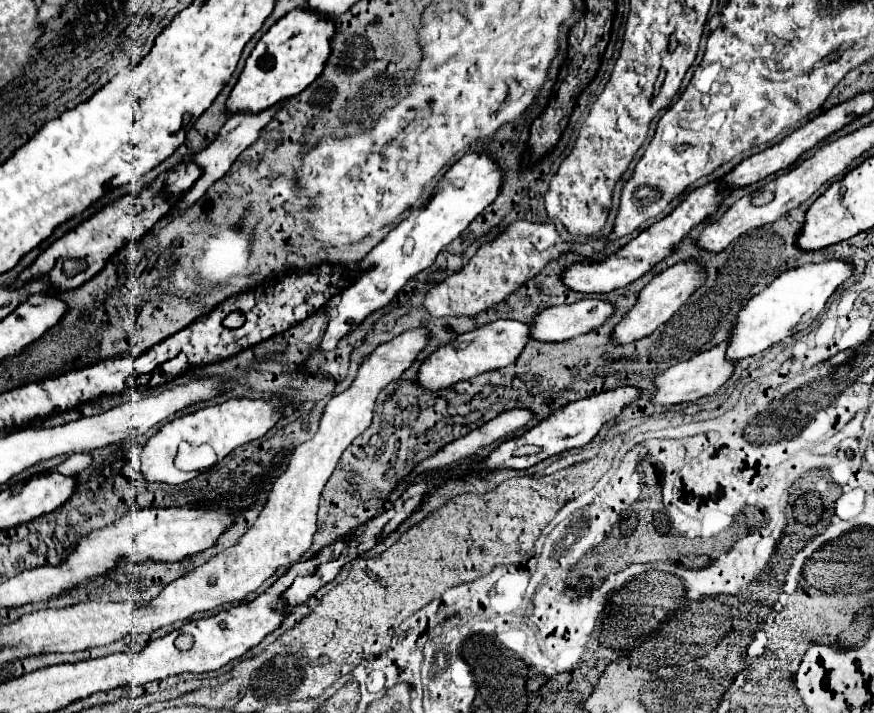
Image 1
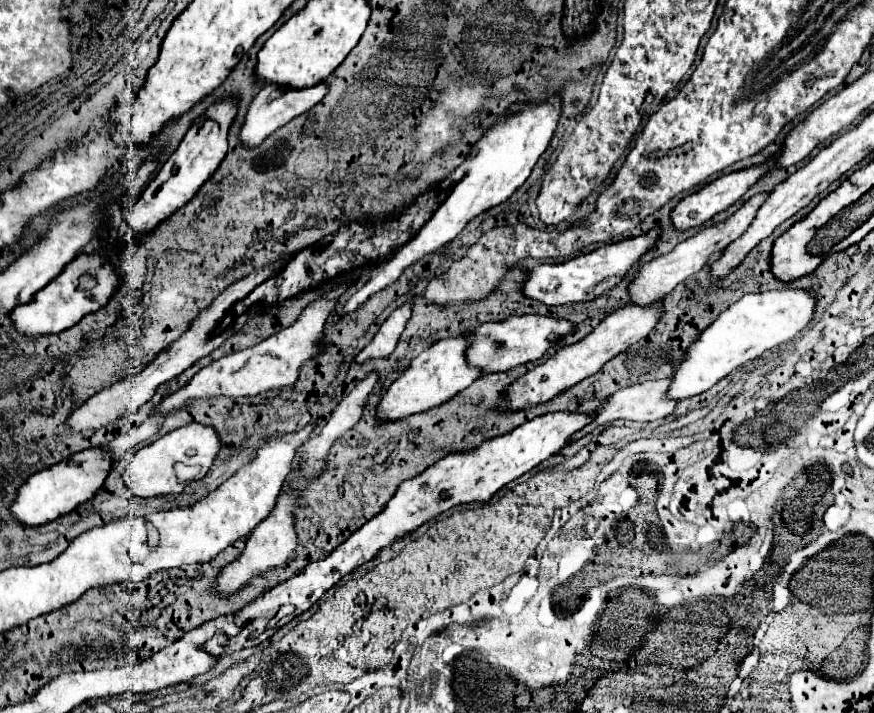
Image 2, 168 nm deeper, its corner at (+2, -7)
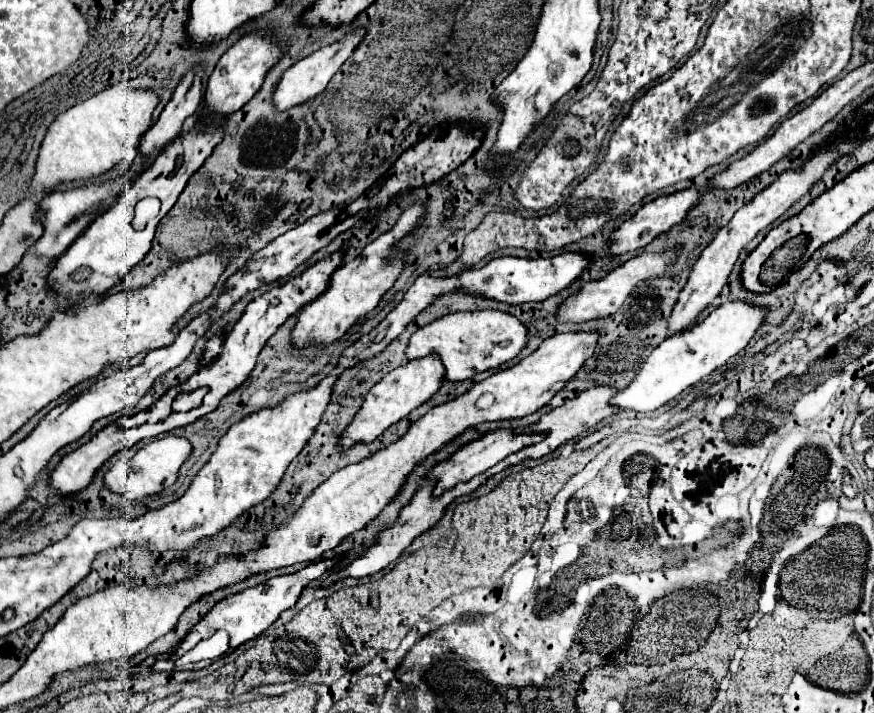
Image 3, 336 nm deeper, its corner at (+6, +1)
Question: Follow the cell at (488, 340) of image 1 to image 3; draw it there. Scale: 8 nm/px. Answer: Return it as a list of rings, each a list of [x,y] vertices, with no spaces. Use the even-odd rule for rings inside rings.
[[[427,356],[421,360],[407,362],[387,376],[383,376],[381,382],[377,382],[369,394],[365,396],[365,402],[361,404],[359,412],[355,414],[353,422],[345,428],[345,432],[339,438],[339,448],[347,450],[359,442],[373,442],[379,438],[389,426],[405,418],[413,408],[419,408],[423,402],[427,402],[441,386],[443,386],[443,364],[439,362],[437,356]]]

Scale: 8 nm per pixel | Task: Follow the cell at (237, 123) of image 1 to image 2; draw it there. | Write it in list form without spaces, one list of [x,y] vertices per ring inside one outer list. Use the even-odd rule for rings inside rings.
[[[321,82],[317,86],[311,86],[311,88],[303,88],[303,90],[281,90],[279,86],[263,86],[261,92],[253,98],[247,114],[245,114],[245,120],[243,120],[243,126],[239,130],[239,144],[243,148],[257,148],[269,134],[273,134],[275,130],[279,130],[281,126],[285,126],[289,120],[293,120],[295,116],[307,112],[309,108],[313,108],[323,96],[327,94],[327,84]]]

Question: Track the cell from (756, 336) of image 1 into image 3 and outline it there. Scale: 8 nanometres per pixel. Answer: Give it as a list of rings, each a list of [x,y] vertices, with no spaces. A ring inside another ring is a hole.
[[[725,302],[723,306],[713,310],[701,324],[695,324],[683,334],[663,340],[663,344],[659,344],[649,354],[645,366],[639,368],[635,378],[623,388],[623,394],[615,394],[611,402],[625,410],[651,412],[661,404],[675,400],[685,388],[697,384],[701,378],[723,366],[731,356],[739,354],[749,344],[755,330],[761,326],[765,314],[765,308],[759,306],[745,302]]]

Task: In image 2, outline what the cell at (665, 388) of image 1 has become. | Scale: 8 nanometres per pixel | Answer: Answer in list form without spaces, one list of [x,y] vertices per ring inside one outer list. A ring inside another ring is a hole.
[[[671,378],[665,380],[649,380],[643,384],[635,384],[623,390],[617,390],[609,396],[603,408],[597,410],[597,416],[593,422],[589,422],[583,430],[579,430],[573,438],[579,440],[581,436],[589,434],[595,426],[607,424],[613,420],[635,420],[635,422],[651,422],[665,418],[675,412],[679,402],[671,402],[667,398],[667,386],[671,384]]]

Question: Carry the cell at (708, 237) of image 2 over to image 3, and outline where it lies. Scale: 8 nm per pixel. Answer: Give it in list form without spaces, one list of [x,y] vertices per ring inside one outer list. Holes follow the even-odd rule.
[[[667,250],[667,252],[663,252],[663,254],[641,254],[641,256],[637,256],[637,258],[631,258],[631,260],[627,260],[625,264],[621,264],[621,266],[617,266],[615,270],[611,270],[605,278],[599,278],[599,280],[593,280],[593,282],[587,282],[587,284],[583,284],[581,288],[579,288],[579,292],[575,292],[575,294],[571,294],[567,300],[563,300],[563,304],[557,308],[557,320],[559,322],[577,322],[577,324],[581,324],[581,322],[589,322],[589,320],[599,320],[599,318],[607,318],[607,316],[611,316],[611,314],[615,314],[619,308],[621,308],[621,304],[625,302],[625,298],[631,294],[631,290],[639,284],[639,282],[643,282],[643,280],[647,280],[647,278],[655,278],[655,276],[661,276],[665,270],[667,270],[667,266],[671,264],[671,262],[675,262],[675,258],[677,258],[677,250]]]

